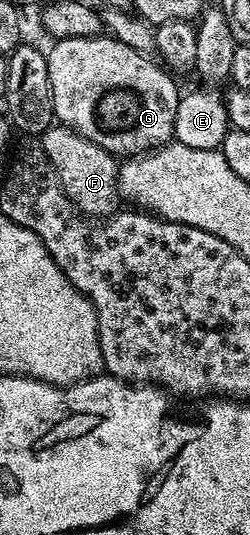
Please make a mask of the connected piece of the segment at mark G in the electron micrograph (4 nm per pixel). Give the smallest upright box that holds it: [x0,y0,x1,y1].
[47,34,181,158]

